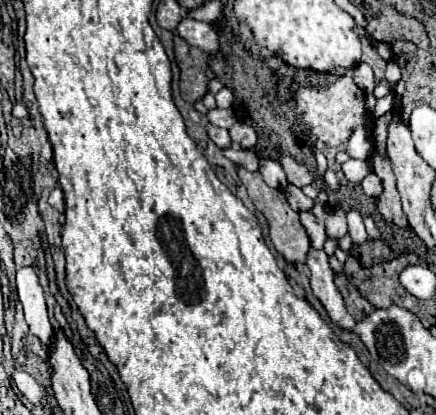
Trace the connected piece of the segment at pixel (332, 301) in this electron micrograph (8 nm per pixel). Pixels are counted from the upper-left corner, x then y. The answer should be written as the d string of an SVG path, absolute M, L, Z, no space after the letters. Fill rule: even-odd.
M313 249L307 257L307 267L311 269L311 289L313 295L321 301L321 305L325 307L325 311L329 313L331 321L335 325L339 325L345 331L353 331L355 329L355 319L347 313L343 297L339 293L339 289L333 283L333 271L329 267L329 259L325 255L325 251L317 251Z

